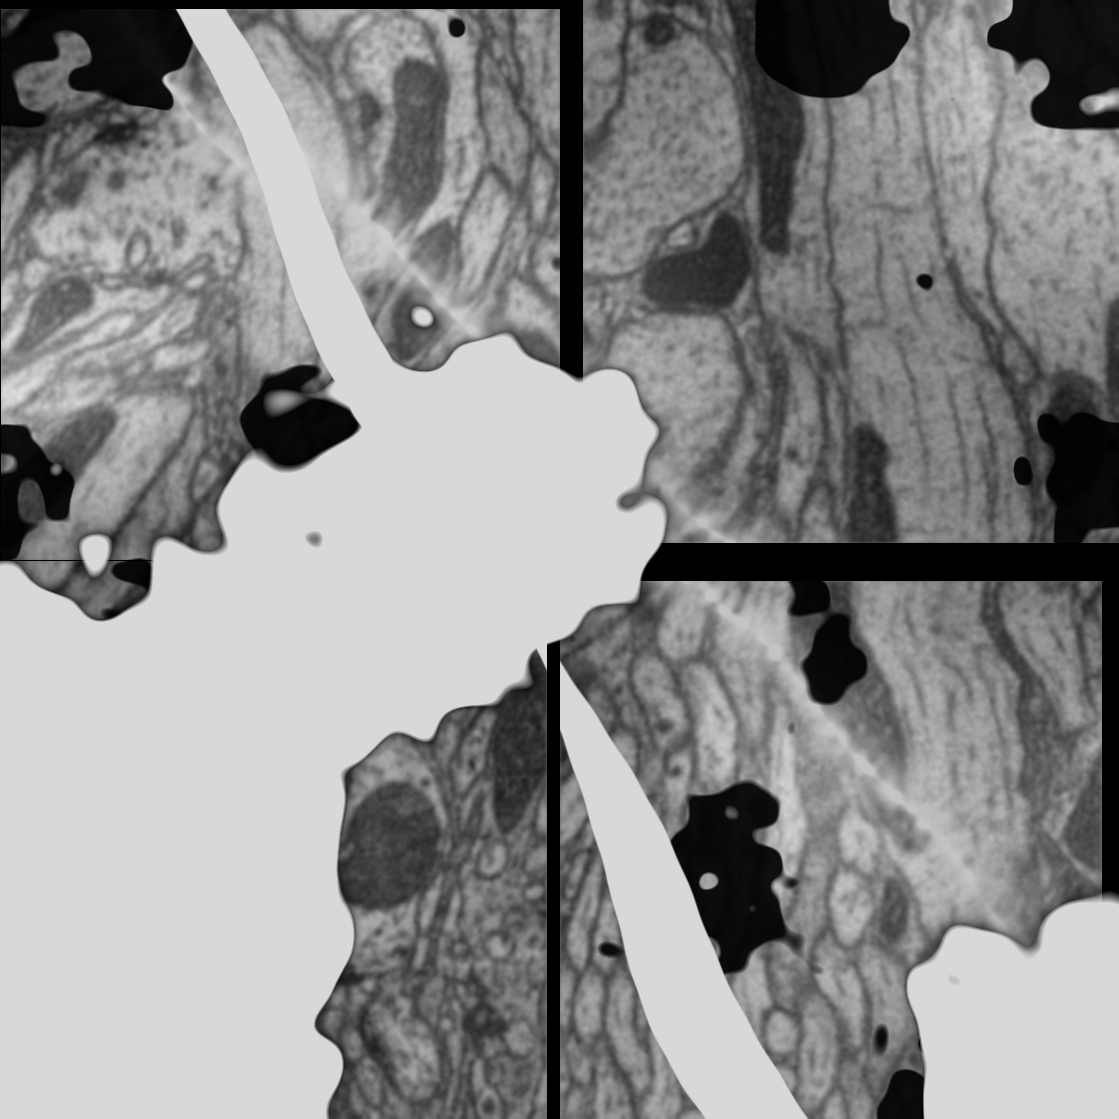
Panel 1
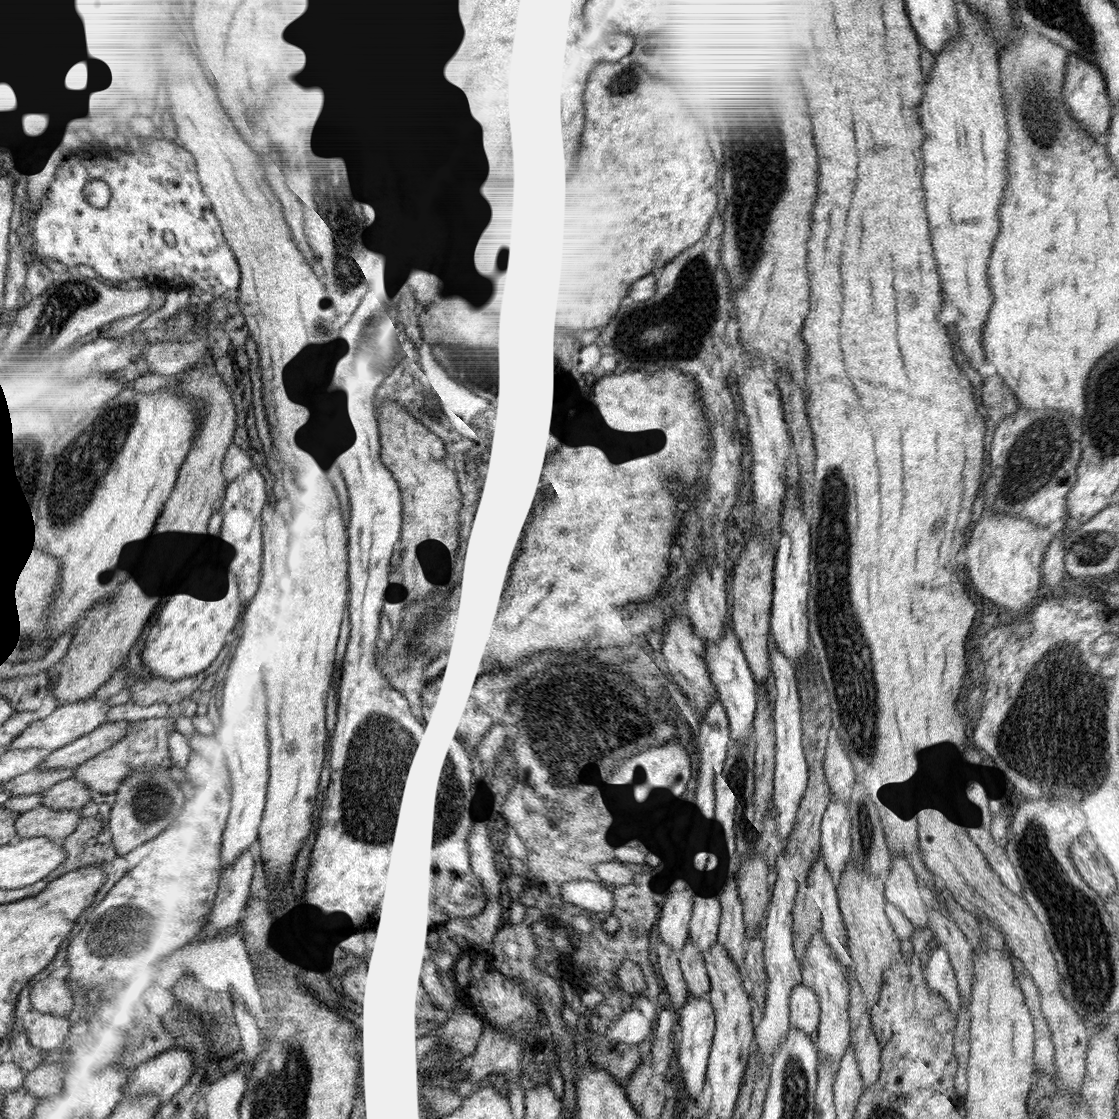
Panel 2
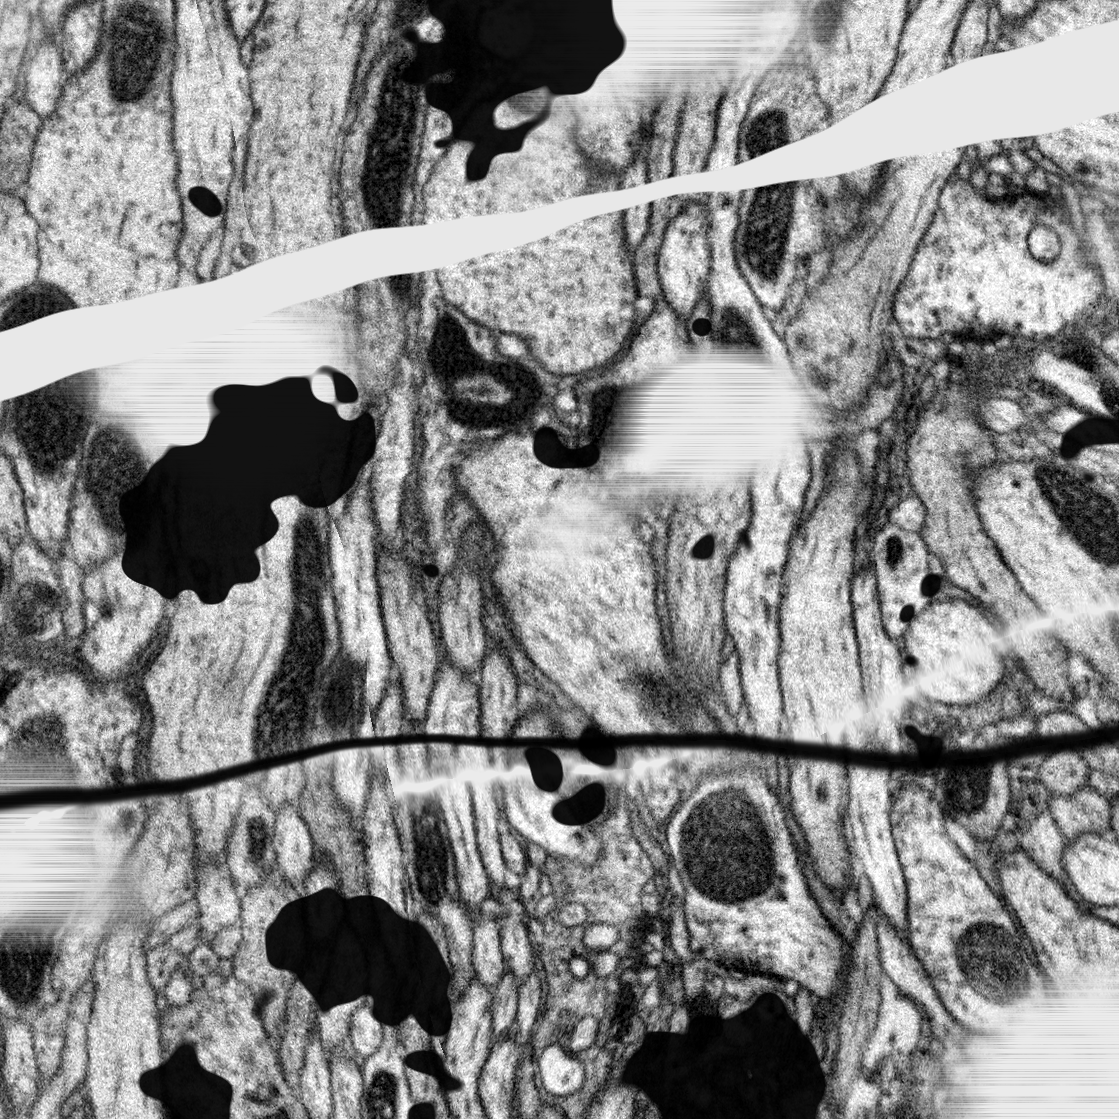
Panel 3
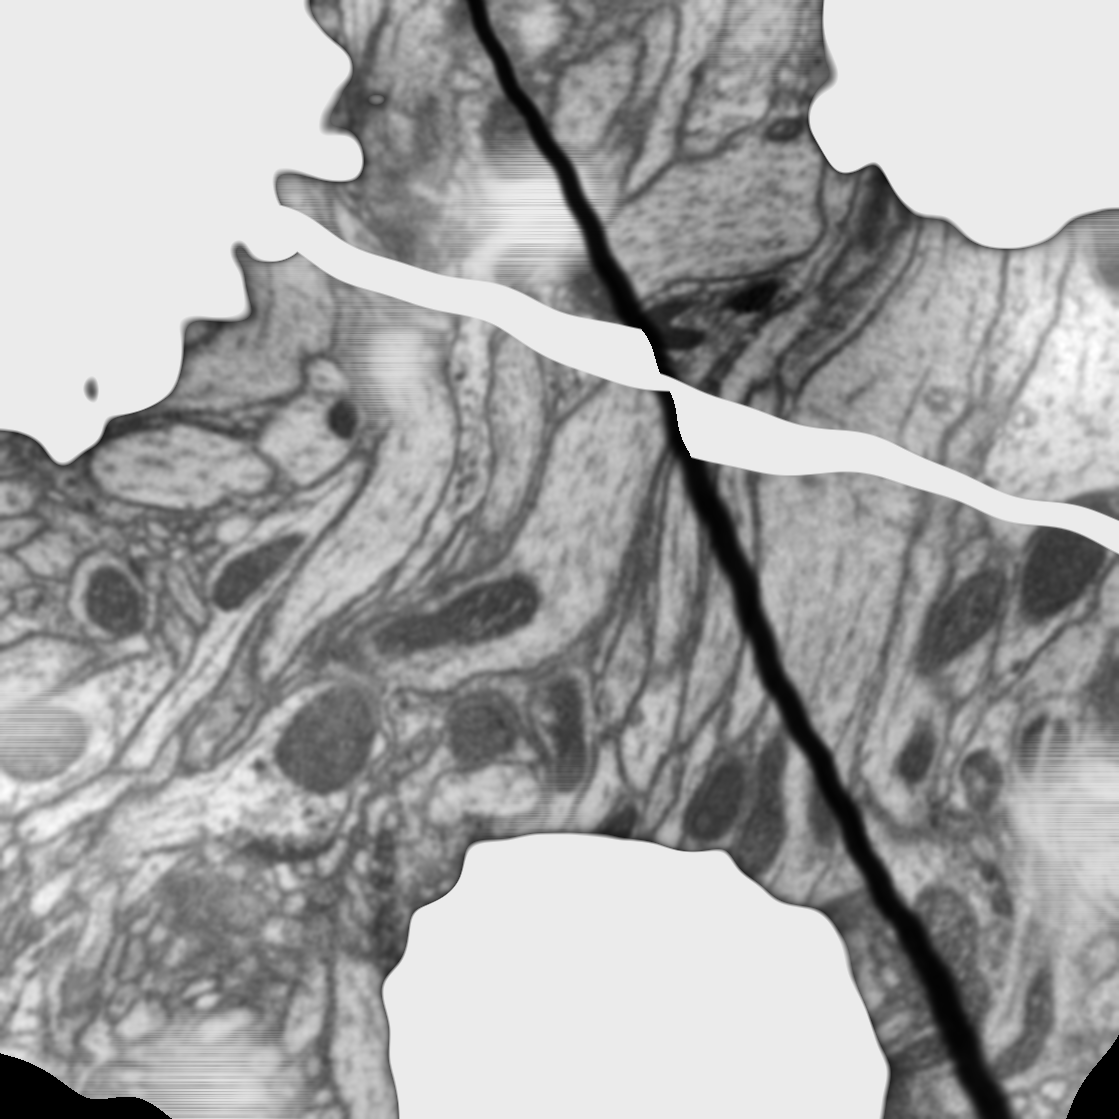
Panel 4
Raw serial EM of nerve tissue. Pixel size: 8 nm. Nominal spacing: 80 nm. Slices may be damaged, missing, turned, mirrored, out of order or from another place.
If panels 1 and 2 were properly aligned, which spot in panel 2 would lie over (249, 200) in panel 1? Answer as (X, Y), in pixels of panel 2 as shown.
(230, 223)

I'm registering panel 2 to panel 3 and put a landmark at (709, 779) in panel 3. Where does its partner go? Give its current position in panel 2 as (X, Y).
(392, 704)

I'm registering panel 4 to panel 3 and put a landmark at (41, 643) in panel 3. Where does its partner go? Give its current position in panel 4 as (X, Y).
(966, 821)

